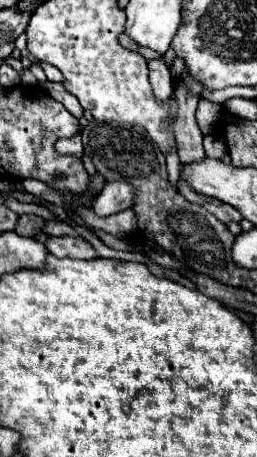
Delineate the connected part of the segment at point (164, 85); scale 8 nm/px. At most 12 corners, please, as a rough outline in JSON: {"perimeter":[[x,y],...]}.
{"perimeter":[[149,59],[157,99],[169,99],[173,77],[163,59]]}

